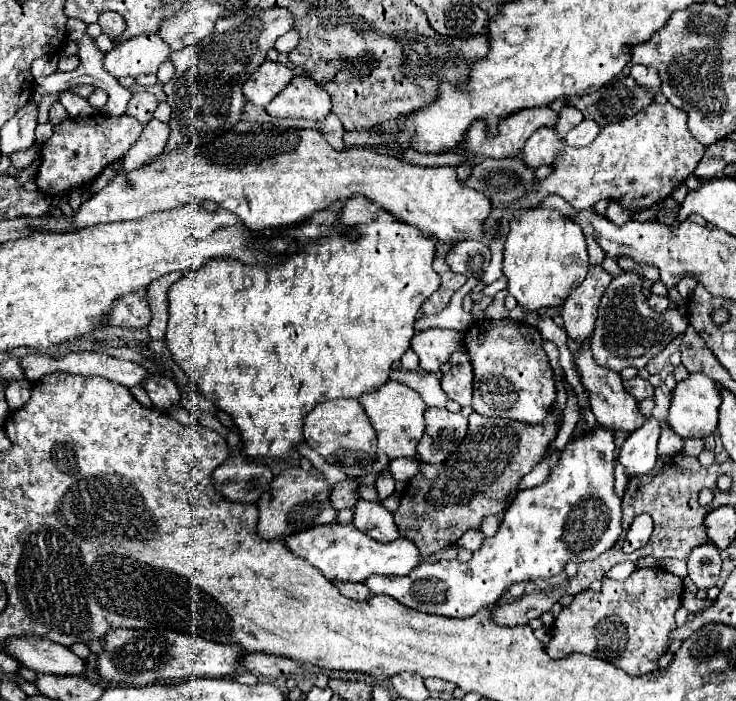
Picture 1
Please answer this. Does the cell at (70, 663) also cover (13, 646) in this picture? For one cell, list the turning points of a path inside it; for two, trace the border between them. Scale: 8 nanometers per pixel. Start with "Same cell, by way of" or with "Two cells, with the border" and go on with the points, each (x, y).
Same cell, by way of (59, 666)

